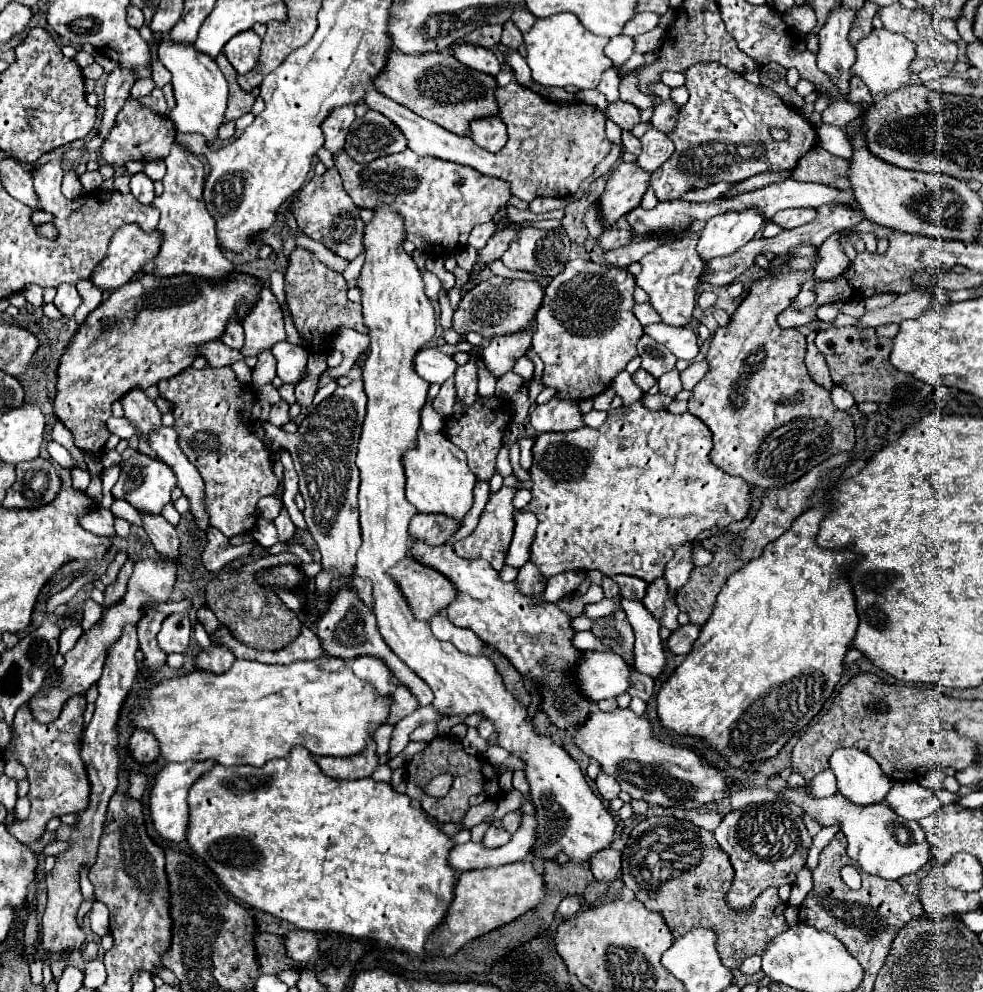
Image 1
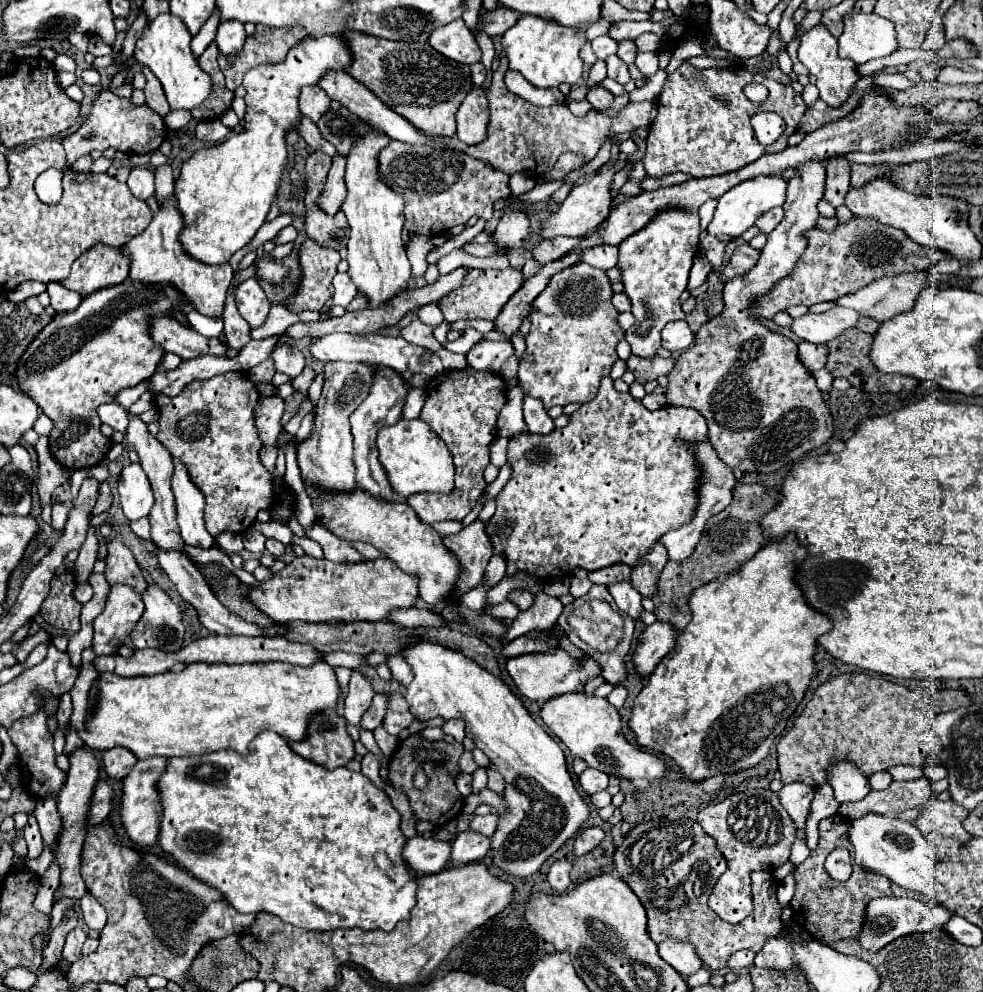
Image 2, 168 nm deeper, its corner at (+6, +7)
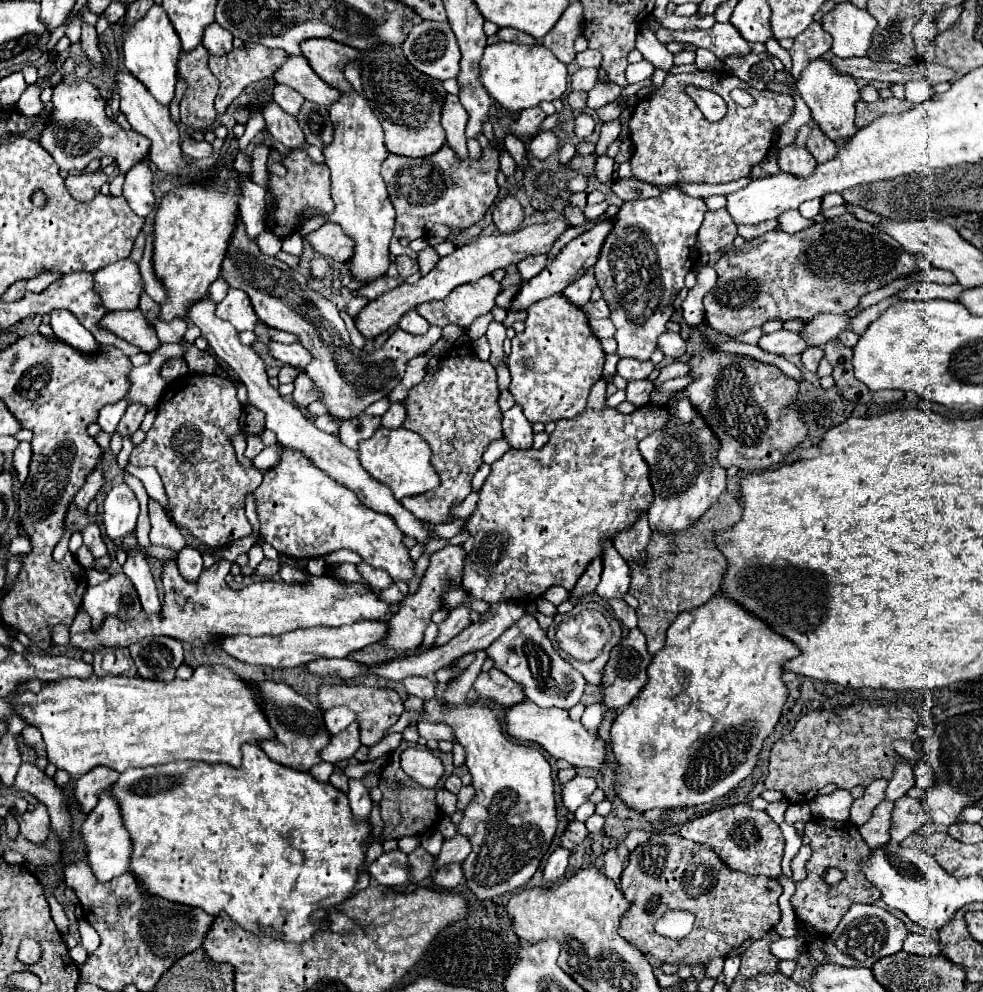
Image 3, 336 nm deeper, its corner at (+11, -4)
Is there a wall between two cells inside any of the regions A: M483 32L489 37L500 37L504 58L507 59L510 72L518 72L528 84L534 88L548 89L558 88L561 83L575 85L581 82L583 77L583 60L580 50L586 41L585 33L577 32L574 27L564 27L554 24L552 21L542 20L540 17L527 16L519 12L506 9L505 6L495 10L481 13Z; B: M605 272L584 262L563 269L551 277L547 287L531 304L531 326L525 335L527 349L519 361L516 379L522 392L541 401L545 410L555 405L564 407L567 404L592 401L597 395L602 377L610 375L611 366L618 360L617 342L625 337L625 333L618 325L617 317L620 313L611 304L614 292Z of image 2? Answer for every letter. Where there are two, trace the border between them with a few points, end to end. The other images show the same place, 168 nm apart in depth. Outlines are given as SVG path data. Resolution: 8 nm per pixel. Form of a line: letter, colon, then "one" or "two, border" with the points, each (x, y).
A: two, border (520, 14), (516, 22), (499, 36)
B: one

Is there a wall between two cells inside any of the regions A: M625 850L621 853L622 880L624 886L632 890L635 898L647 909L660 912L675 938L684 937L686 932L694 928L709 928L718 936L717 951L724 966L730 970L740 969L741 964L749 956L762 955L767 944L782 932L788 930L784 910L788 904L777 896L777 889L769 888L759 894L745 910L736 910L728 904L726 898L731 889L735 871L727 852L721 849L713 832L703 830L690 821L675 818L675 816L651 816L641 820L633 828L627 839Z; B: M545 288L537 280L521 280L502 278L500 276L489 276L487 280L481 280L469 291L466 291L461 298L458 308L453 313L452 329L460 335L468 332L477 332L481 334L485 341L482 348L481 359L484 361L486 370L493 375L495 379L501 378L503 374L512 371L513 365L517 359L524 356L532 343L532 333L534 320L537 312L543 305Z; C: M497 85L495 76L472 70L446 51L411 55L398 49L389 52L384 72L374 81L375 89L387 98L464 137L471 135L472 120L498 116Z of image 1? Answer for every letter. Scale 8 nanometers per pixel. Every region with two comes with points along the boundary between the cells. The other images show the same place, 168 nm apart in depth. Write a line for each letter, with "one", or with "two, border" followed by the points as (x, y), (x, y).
A: one
B: two, border (532, 327), (529, 326), (516, 334), (496, 335), (485, 342)
C: one

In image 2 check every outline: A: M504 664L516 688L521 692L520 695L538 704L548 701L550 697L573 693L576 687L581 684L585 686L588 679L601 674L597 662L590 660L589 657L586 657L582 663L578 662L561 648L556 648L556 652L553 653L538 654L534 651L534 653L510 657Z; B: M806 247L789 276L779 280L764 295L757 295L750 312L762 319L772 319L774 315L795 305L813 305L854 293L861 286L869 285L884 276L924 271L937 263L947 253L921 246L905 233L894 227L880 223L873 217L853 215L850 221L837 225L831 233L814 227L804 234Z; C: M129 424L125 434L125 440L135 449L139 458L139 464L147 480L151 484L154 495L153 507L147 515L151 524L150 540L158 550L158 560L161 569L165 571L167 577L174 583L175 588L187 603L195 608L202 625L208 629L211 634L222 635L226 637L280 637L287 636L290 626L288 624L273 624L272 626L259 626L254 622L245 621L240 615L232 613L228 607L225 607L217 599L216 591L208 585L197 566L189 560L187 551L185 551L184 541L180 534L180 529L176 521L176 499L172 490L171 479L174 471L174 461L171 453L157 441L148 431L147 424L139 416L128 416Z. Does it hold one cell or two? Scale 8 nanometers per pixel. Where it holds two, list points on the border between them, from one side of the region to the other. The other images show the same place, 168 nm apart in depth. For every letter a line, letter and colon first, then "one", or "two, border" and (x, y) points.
A: one
B: one
C: two, border (158, 550), (180, 551), (186, 554)

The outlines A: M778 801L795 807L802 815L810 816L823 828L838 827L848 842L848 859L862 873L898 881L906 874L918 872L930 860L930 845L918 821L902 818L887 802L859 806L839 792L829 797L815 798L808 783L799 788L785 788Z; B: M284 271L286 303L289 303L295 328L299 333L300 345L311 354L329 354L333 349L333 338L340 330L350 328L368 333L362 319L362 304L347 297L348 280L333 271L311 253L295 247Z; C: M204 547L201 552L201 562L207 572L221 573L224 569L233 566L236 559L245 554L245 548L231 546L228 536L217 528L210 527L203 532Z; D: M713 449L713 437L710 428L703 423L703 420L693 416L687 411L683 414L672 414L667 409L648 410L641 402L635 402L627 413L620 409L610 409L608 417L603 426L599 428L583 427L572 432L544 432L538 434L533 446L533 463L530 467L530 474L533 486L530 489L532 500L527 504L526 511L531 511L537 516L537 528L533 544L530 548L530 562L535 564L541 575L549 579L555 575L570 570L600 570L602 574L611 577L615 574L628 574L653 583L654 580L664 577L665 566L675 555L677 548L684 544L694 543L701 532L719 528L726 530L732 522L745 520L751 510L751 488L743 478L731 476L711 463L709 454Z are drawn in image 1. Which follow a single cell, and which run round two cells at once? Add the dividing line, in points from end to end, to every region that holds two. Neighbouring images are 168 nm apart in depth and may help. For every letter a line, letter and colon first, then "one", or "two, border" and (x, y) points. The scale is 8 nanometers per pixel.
A: one
B: one
C: one
D: one

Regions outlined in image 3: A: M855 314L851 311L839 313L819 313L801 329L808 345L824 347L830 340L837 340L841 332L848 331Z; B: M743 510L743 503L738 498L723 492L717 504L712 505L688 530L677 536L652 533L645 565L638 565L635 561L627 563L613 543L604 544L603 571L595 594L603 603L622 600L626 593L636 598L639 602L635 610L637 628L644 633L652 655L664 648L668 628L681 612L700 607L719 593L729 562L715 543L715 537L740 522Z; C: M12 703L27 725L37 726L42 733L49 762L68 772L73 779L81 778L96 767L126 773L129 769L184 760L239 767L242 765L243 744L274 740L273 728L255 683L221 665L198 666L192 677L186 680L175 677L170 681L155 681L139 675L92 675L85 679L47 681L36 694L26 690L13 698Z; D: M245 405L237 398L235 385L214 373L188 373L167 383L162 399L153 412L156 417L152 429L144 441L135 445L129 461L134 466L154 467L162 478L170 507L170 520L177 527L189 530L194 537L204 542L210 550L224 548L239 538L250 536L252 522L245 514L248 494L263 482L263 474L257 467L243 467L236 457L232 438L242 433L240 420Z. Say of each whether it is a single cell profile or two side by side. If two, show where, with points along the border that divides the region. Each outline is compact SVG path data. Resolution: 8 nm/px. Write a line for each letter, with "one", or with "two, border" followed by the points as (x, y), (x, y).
A: one
B: two, border (629, 563), (630, 581), (627, 589), (628, 592)
C: one
D: one

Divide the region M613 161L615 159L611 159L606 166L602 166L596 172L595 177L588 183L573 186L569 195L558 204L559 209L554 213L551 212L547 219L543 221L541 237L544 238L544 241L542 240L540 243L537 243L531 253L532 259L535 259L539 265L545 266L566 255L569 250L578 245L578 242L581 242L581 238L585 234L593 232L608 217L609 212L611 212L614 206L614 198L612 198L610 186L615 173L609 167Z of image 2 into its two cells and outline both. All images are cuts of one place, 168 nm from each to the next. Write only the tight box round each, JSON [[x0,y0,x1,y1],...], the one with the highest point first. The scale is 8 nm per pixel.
[[541,159,615,239],[531,237,581,266]]

